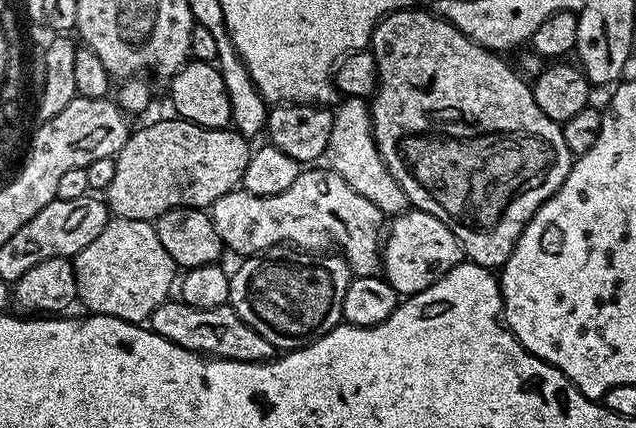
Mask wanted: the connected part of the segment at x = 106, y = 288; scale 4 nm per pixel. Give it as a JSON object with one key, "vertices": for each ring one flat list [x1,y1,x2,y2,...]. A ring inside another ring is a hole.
{"vertices":[[109,220,108,225,103,229,102,233,98,235,98,238,94,239,93,243,90,243,89,246,84,247,82,251,76,253,76,256,74,256,72,259,72,266,74,267,75,271,77,300,88,308,85,310,88,310,95,316,120,318,123,321,130,322,132,324,143,324,151,318,153,311,169,298,169,295,171,294,169,291,171,287,173,290,178,277,178,267,170,258,170,255,167,254,165,247,162,246,162,243,159,242,155,226,151,222,144,220]]}

